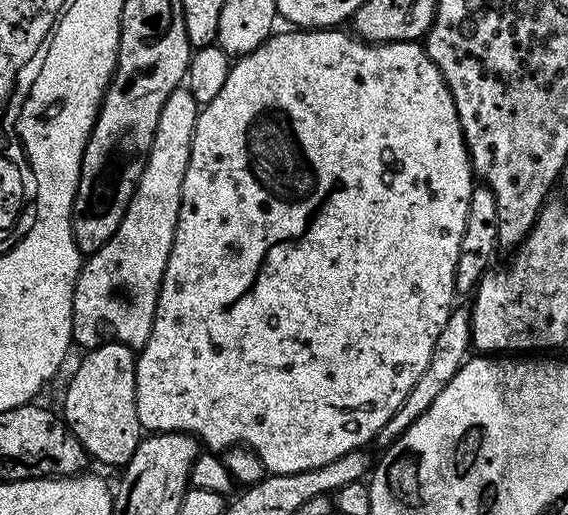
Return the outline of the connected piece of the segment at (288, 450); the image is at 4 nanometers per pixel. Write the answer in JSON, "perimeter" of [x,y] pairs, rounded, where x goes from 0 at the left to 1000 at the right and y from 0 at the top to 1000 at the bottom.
{"perimeter":[[[511,54],[505,66],[484,62],[458,93],[424,107],[407,126],[394,171],[349,216],[345,258],[338,264],[338,295],[331,303],[331,334],[324,334],[324,365],[317,381],[317,419],[310,427],[310,450],[303,466],[303,489],[289,520],[289,544],[282,575],[275,583],[275,614],[261,660],[241,682],[239,715],[239,792],[252,837],[294,843],[335,843],[347,850],[364,876],[389,878],[408,866],[431,866],[463,897],[463,909],[477,920],[512,920],[542,917],[542,909],[563,909],[585,901],[606,878],[636,874],[657,860],[660,847],[683,823],[683,816],[711,784],[725,759],[725,750],[739,734],[741,722],[754,713],[768,652],[775,650],[787,627],[790,610],[803,594],[803,497],[810,497],[810,466],[817,466],[817,435],[824,435],[824,388],[838,359],[838,340],[827,320],[827,299],[820,293],[820,274],[803,225],[803,202],[775,132],[761,124],[750,105],[748,87],[736,82],[674,82],[646,85],[621,64],[607,66],[602,54]]]}

